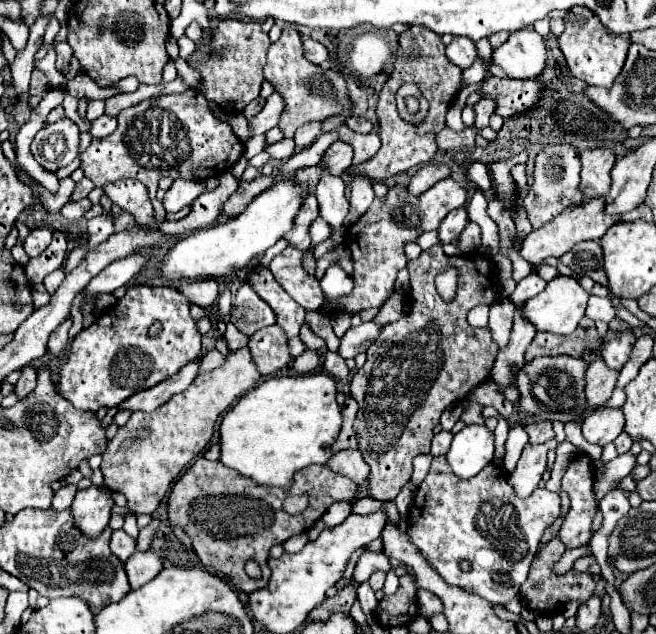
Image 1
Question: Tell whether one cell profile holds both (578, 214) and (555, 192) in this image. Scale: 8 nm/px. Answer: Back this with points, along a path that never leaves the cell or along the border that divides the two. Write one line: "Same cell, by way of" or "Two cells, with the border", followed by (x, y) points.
Two cells, with the border (534, 230), (545, 226), (549, 221), (555, 219), (557, 215), (560, 215), (567, 209), (567, 207), (583, 204), (586, 200)

